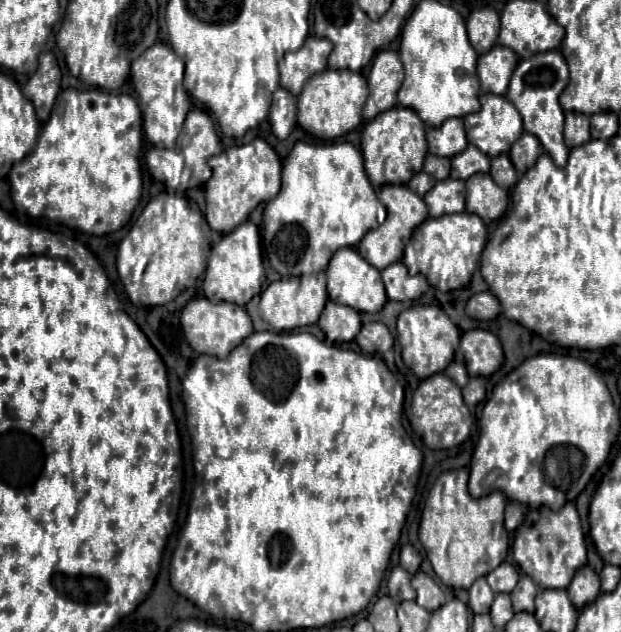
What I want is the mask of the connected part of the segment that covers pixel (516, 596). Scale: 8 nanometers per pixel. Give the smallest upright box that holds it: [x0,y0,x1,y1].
[511,576,535,612]

